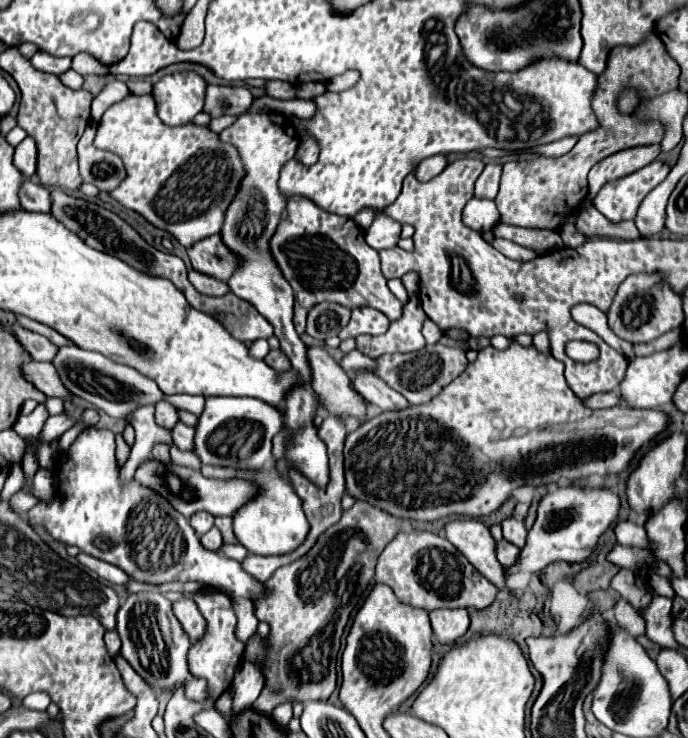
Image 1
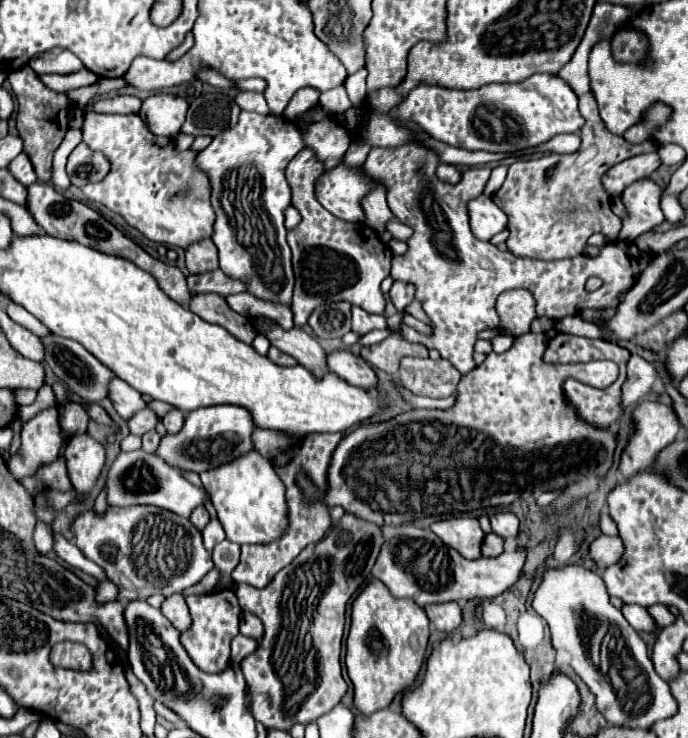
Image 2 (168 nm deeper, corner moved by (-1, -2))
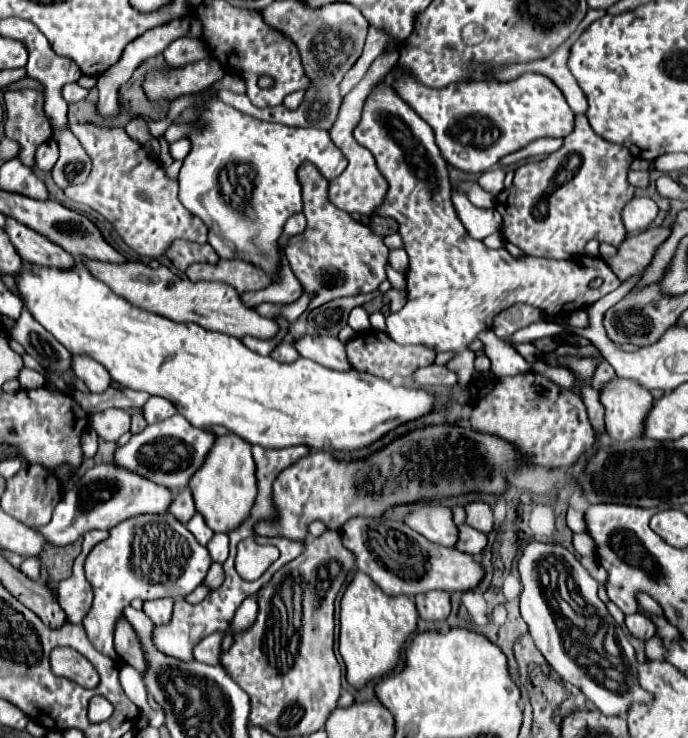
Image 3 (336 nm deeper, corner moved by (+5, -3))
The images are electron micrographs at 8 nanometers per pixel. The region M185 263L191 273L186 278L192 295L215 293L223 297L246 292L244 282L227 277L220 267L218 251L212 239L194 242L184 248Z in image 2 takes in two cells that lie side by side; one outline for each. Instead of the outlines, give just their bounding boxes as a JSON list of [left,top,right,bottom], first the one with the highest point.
[[184,239,220,274],[186,267,246,297]]

